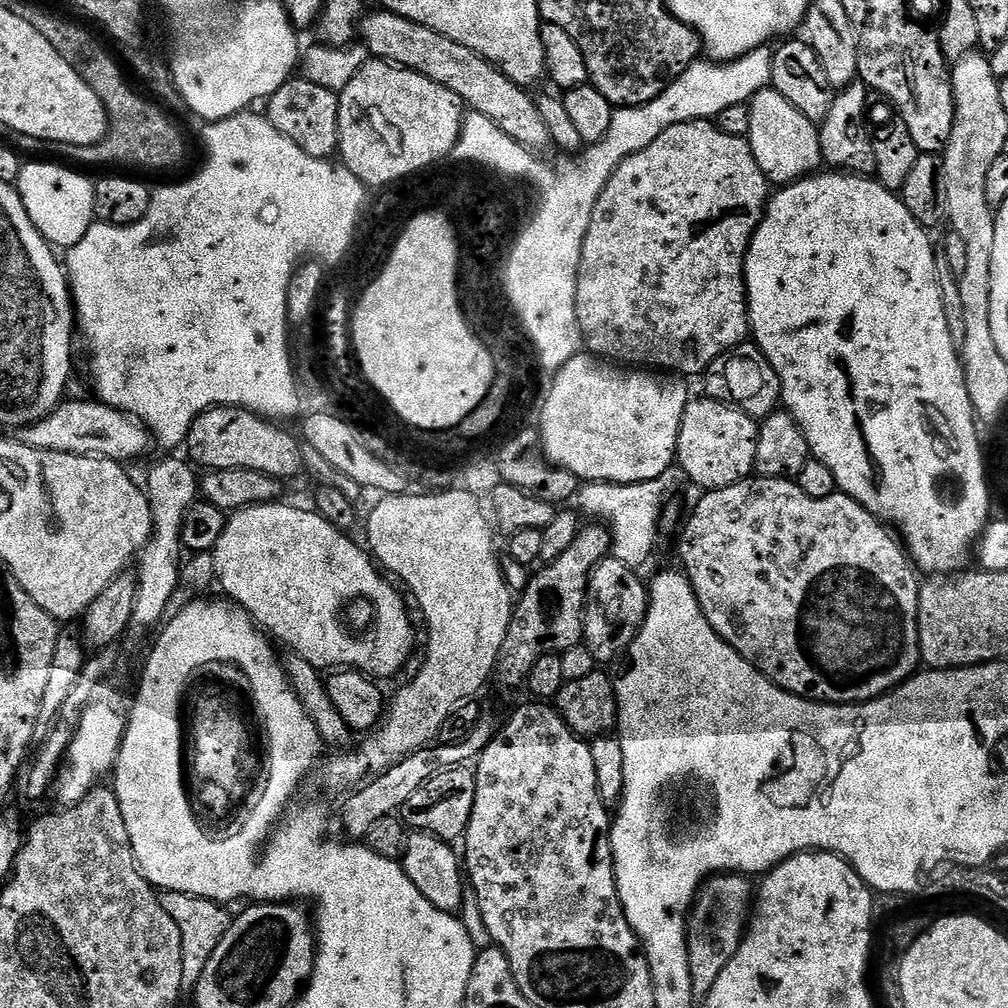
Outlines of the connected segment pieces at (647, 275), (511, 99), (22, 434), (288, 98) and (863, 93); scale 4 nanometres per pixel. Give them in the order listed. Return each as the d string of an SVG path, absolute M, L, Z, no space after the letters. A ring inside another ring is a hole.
M691 120L670 126L670 130L658 134L658 138L654 138L654 142L646 146L646 150L630 154L630 158L623 160L618 170L614 170L610 182L606 182L594 206L592 221L586 230L582 246L576 283L576 317L583 347L591 355L615 362L620 366L643 366L648 370L663 370L668 374L679 374L681 377L689 378L688 376L699 377L707 373L710 365L719 356L745 343L749 339L750 329L748 291L744 285L744 259L750 242L762 222L769 199L768 179L766 174L762 174L762 166L758 166L758 158L754 158L754 150L750 150L747 139L743 136L726 134L712 120Z
M375 11L365 15L358 29L359 39L367 48L369 57L409 68L430 78L430 82L438 82L438 86L446 86L446 90L458 94L458 98L471 111L490 118L490 122L494 122L502 134L523 148L537 150L552 144L550 130L546 130L546 122L536 100L528 97L529 93L525 89L506 78L506 74L502 74L490 61L483 60L474 54L474 50L454 42L454 38L446 38L393 12Z
M65 399L56 409L34 422L28 428L18 432L20 443L37 448L50 450L58 454L78 454L79 456L101 456L107 460L129 462L136 460L148 448L150 433L147 424L129 412L111 408L100 403L99 399L71 400Z
M293 78L281 86L266 101L266 119L294 146L306 150L314 158L323 160L335 157L340 147L340 131L338 130L338 114L340 113L340 97L337 93L326 90L326 86L314 86L314 82L303 78Z
M857 78L852 84L839 89L832 97L832 105L826 118L819 121L820 158L829 169L839 170L853 176L876 175L876 159L872 145L872 132L868 128L868 96L870 89L863 80Z

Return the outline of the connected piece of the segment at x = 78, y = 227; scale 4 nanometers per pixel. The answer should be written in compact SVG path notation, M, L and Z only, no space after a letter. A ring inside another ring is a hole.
M25 163L20 170L18 191L26 206L26 214L30 214L30 222L34 222L36 229L49 244L57 249L61 248L60 250L70 249L82 242L82 238L94 223L94 183L80 173L83 171L73 170L63 163L36 163L40 164Z

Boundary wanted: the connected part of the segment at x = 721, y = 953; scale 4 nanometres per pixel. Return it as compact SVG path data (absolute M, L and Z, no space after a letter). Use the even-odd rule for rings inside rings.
M717 874L709 876L700 885L686 917L688 929L688 965L690 982L694 986L694 1001L702 1002L714 990L718 974L726 970L726 962L734 958L746 925L750 919L750 909L754 904L754 888L749 877L743 874Z

